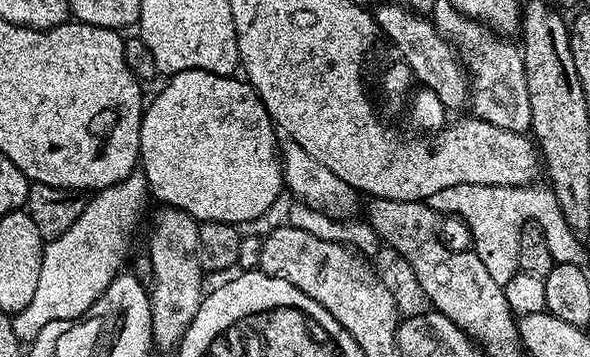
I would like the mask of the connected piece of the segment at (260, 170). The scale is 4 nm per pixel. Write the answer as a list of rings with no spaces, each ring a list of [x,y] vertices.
[[[182,70],[178,74],[167,77],[164,89],[156,97],[147,101],[144,117],[142,118],[142,130],[140,131],[140,158],[139,167],[142,175],[150,185],[151,191],[161,201],[161,205],[170,208],[181,208],[183,212],[189,212],[197,222],[210,221],[228,223],[235,226],[243,226],[259,216],[264,216],[276,204],[280,192],[285,191],[284,175],[280,173],[280,157],[278,155],[278,143],[276,144],[277,129],[272,123],[272,115],[266,110],[266,106],[260,100],[260,96],[252,89],[247,79],[236,76],[219,76],[210,74],[206,70]]]

